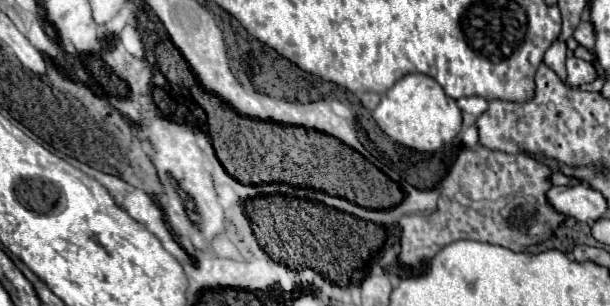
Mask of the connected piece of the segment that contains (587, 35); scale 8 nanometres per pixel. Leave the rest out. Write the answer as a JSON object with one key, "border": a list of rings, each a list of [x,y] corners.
{"border":[[[584,20],[584,22],[582,22],[578,28],[576,28],[574,38],[578,40],[578,44],[586,46],[588,50],[594,50],[594,32],[592,32],[590,22],[586,22],[586,20]]]}

